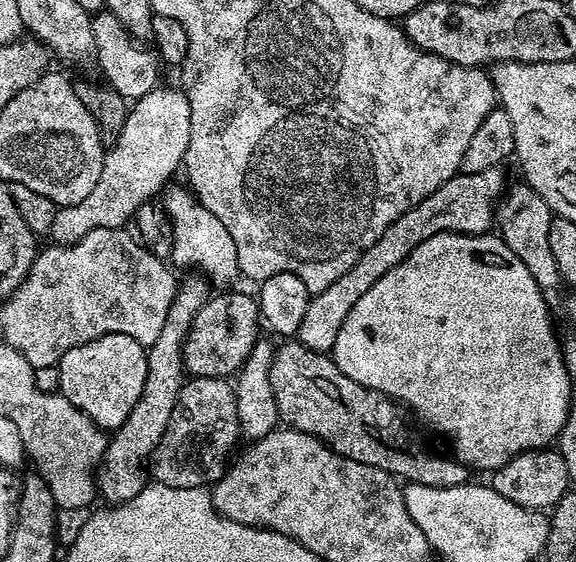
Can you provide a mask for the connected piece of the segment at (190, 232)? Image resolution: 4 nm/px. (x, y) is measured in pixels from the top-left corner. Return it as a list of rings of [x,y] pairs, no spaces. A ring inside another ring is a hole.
[[[170,186],[164,192],[164,199],[163,210],[169,219],[171,232],[172,262],[182,263],[183,266],[189,267],[185,269],[196,269],[209,280],[214,288],[221,289],[232,284],[229,282],[235,277],[238,278],[239,275],[239,257],[235,249],[235,241],[231,238],[231,233],[227,233],[223,221],[219,221],[219,217],[215,217],[211,209],[203,206],[188,186],[173,188]]]

